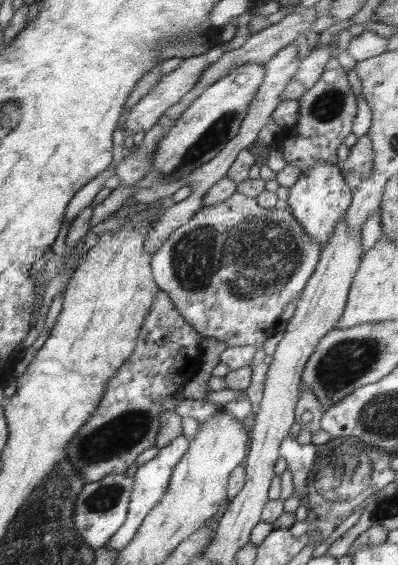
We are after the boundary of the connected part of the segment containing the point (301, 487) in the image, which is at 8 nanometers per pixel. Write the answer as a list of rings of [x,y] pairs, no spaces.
[[[289,434],[280,443],[279,454],[288,463],[287,470],[292,474],[294,481],[294,494],[306,499],[308,480],[316,461],[317,447],[313,443],[300,445],[297,438]]]

